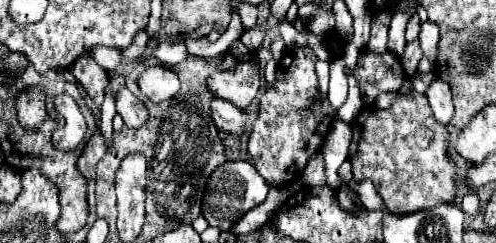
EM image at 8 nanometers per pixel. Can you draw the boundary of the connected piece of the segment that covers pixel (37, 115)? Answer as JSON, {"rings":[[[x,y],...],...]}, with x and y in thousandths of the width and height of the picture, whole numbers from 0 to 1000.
{"rings":[[[77,366],[44,383],[36,399],[32,449],[36,449],[40,506],[52,523],[77,523],[97,490],[93,449],[89,449],[89,391]]]}

